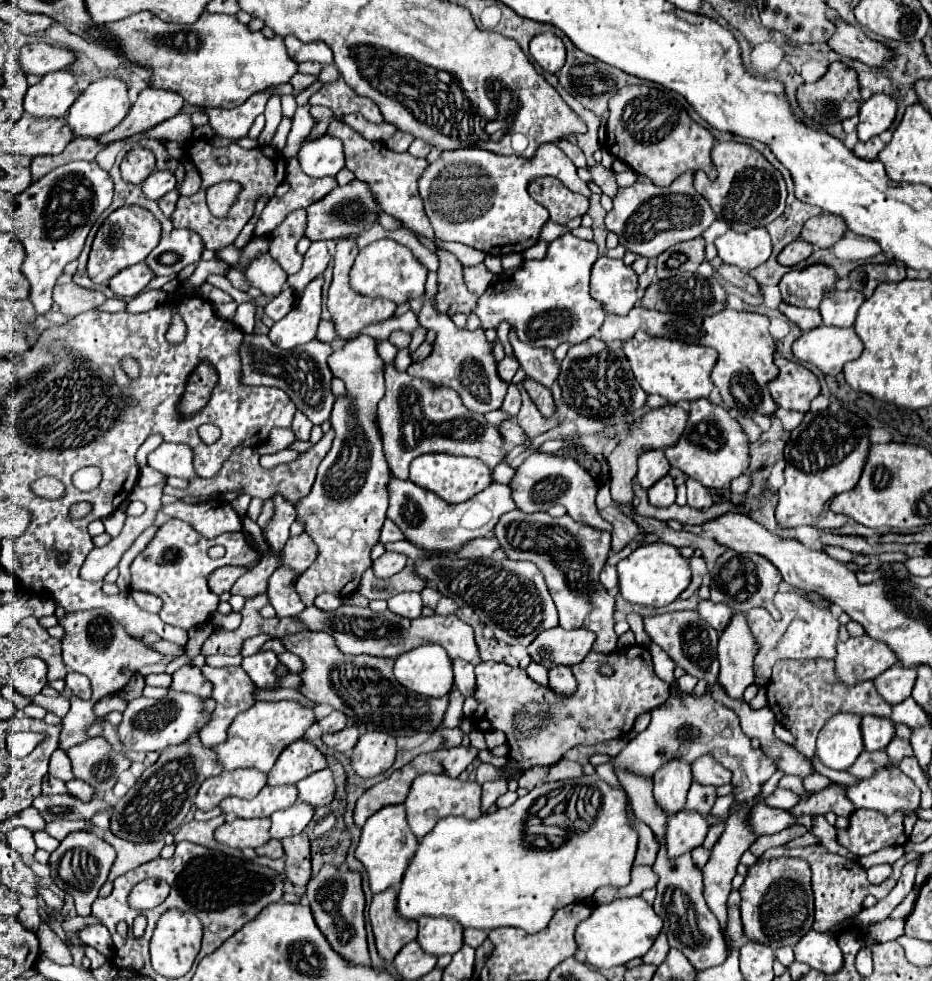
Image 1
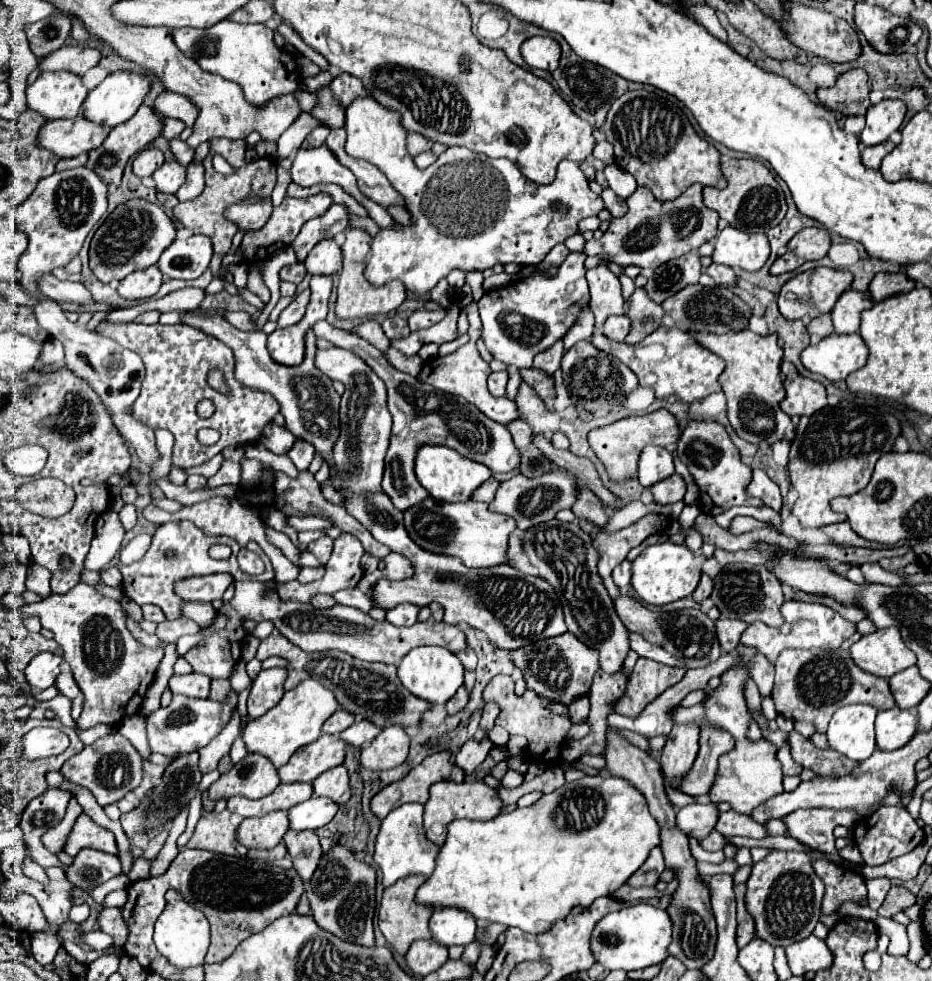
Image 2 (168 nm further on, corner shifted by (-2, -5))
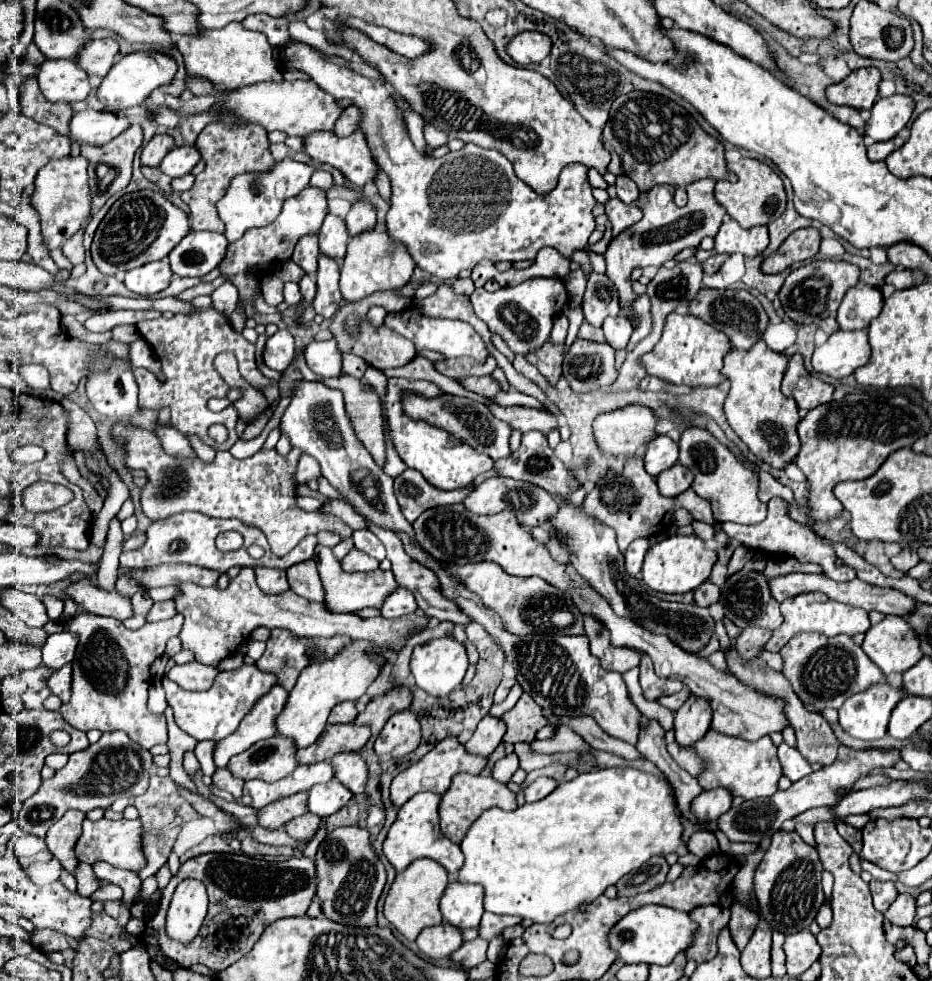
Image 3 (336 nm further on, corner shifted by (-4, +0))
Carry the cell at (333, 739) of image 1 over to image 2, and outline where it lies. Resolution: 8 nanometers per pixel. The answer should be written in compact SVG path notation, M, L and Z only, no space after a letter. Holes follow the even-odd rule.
M358 721L354 725L350 725L346 731L340 733L340 739L346 741L350 747L362 747L362 745L368 745L370 741L374 741L374 737L380 733L382 729L372 725L370 721Z

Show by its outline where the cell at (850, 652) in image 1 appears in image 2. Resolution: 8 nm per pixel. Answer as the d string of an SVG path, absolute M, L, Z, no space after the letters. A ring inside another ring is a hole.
M892 627L864 635L850 647L850 653L860 669L886 679L916 665L914 653L904 645L900 631Z

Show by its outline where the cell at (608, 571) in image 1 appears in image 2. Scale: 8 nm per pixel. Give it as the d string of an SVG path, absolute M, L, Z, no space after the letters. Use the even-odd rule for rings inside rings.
M622 561L622 563L614 569L612 577L614 577L614 583L618 585L620 591L628 591L630 577L632 577L632 565L630 565L630 561Z

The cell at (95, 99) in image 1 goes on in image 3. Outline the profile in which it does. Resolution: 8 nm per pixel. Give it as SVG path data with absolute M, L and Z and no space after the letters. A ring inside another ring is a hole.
M138 50L128 56L124 56L120 62L116 62L110 72L102 78L102 84L98 88L98 100L104 104L108 112L122 112L124 108L142 104L152 90L156 90L162 84L168 84L176 74L176 62L160 52L150 50Z

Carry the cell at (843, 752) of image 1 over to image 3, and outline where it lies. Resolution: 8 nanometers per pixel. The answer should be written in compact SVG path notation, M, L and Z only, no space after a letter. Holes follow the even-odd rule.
M874 684L866 692L850 696L838 710L842 730L858 740L880 740L886 734L886 724L892 708L902 698L902 692L890 684Z

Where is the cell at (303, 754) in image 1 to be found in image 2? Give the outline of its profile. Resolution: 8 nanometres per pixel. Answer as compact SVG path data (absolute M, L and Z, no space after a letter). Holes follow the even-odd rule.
M320 735L318 741L298 749L290 761L278 769L282 783L314 781L320 773L344 763L346 743L336 735Z

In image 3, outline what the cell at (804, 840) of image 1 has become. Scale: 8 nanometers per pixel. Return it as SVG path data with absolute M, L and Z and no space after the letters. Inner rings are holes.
M861 860L861 867L864 871L871 873L874 879L892 882L896 882L898 880L896 874L881 869L880 867L877 867L877 865L866 860Z

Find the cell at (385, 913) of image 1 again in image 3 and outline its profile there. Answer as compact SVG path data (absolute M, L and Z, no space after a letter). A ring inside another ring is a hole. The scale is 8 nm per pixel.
M416 860L414 864L410 864L410 868L406 868L404 872L396 874L386 902L384 902L384 916L386 920L408 940L416 940L416 936L428 928L428 926L436 926L442 922L440 910L438 910L438 902L444 894L446 884L450 882L448 872L434 860Z

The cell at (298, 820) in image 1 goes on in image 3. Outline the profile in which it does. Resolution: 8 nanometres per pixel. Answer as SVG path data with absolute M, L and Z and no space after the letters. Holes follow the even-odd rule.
M330 780L326 784L318 784L310 788L308 792L308 812L316 814L320 818L328 818L336 814L346 802L352 798L352 792L338 784L336 780Z

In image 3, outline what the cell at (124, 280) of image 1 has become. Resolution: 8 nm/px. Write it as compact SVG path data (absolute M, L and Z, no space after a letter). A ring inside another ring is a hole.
M158 260L158 262L152 262L142 268L134 268L134 270L126 272L124 284L134 294L152 296L152 294L168 288L170 278L172 278L172 272L170 272L168 260Z

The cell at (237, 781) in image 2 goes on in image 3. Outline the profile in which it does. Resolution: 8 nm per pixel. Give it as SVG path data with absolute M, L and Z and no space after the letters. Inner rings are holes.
M272 736L250 746L246 752L240 752L238 756L230 758L226 768L232 772L232 776L240 780L258 778L264 782L276 782L296 770L298 764L294 754L296 748L294 744L290 744L290 740Z

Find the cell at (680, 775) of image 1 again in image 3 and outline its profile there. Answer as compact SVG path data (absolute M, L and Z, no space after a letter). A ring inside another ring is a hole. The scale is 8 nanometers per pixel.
M690 696L686 704L674 714L676 742L682 748L696 744L710 730L710 720L712 720L710 704L706 704L698 696Z

